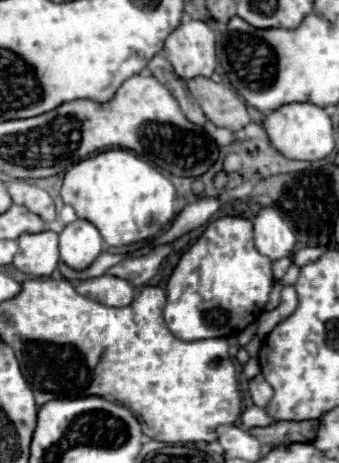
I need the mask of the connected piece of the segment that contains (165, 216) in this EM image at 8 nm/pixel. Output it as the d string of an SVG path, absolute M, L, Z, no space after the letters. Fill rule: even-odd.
M110 149L102 151L94 157L88 157L80 163L76 163L64 177L64 185L60 191L66 205L72 205L76 215L94 223L100 235L104 237L104 251L111 247L126 247L132 243L146 241L154 237L172 217L174 217L174 185L160 175L152 165L136 157L136 153L128 149Z

